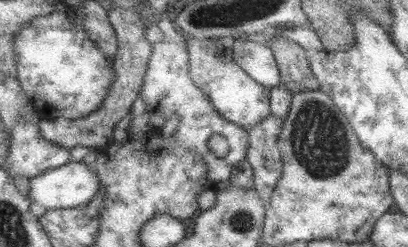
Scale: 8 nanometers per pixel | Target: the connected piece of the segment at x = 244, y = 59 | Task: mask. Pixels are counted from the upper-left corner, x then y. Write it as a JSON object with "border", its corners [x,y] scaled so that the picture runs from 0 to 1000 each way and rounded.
{"border":[[[581,162],[566,182],[578,255],[625,328],[659,360],[691,340],[691,300],[669,194],[654,174]]]}

